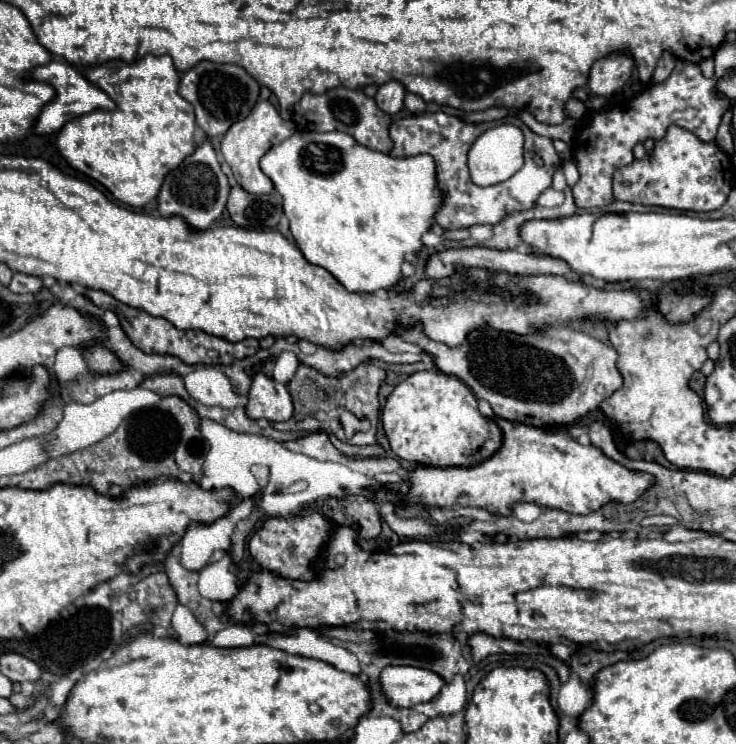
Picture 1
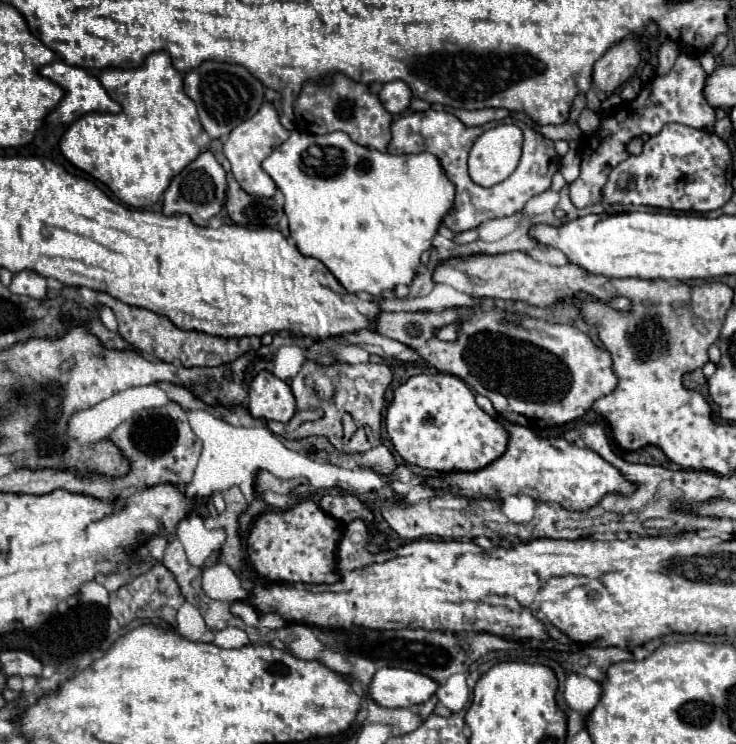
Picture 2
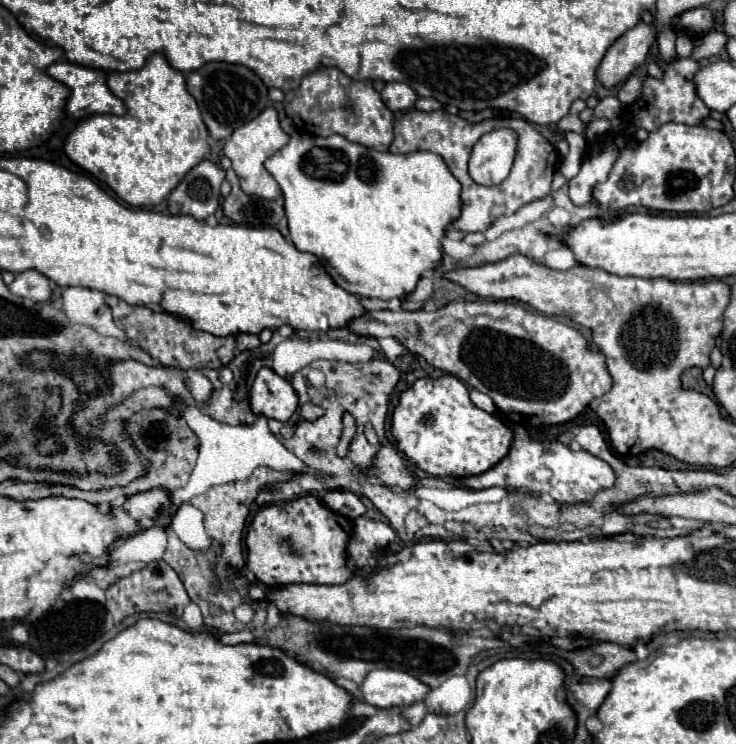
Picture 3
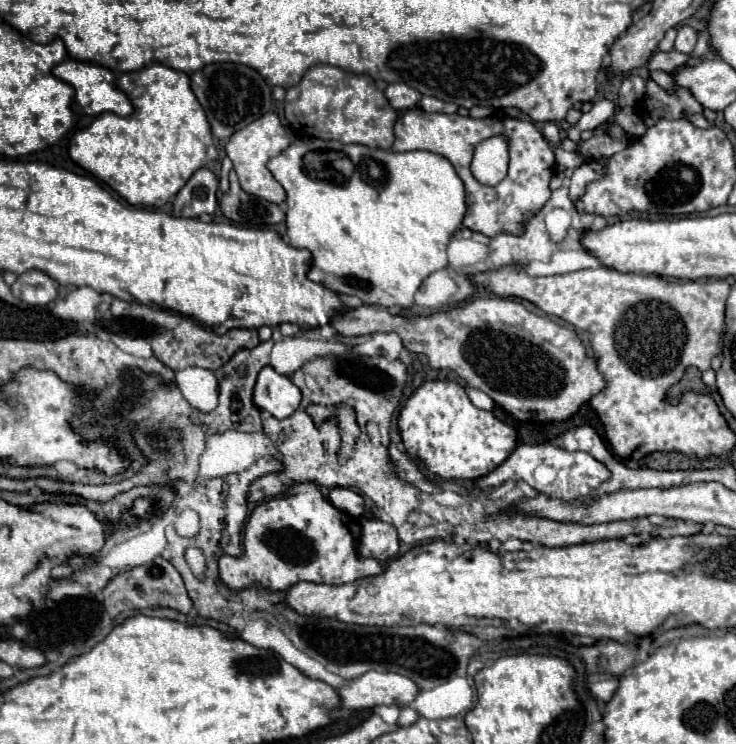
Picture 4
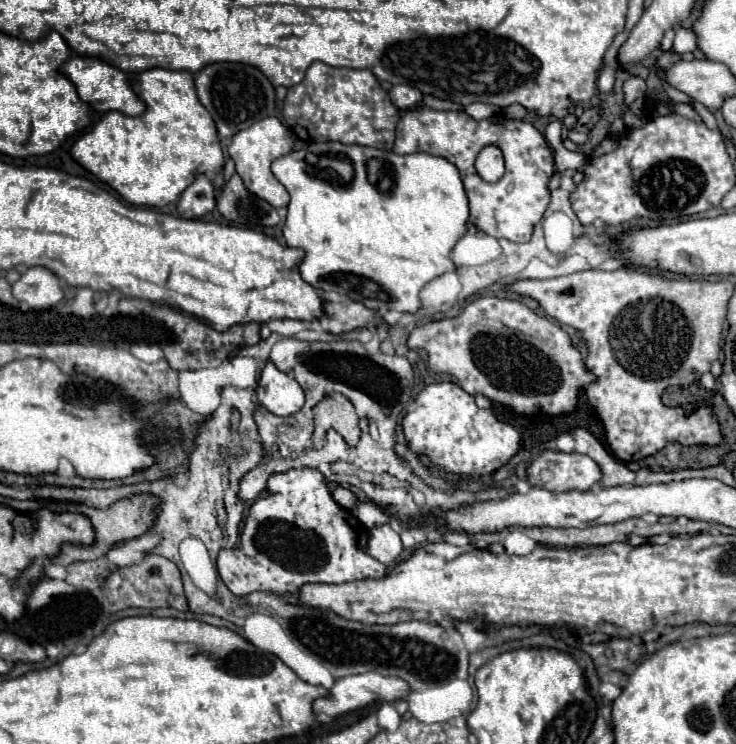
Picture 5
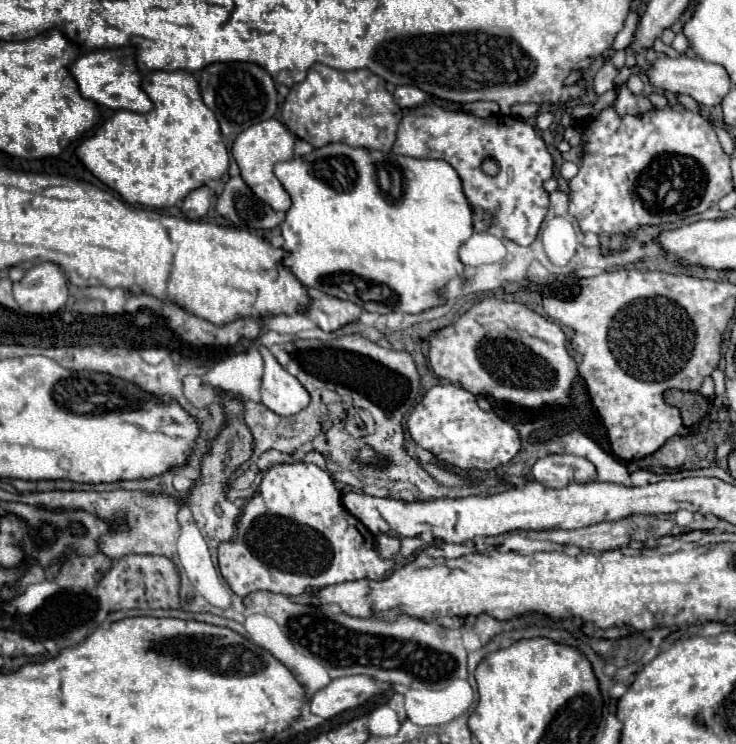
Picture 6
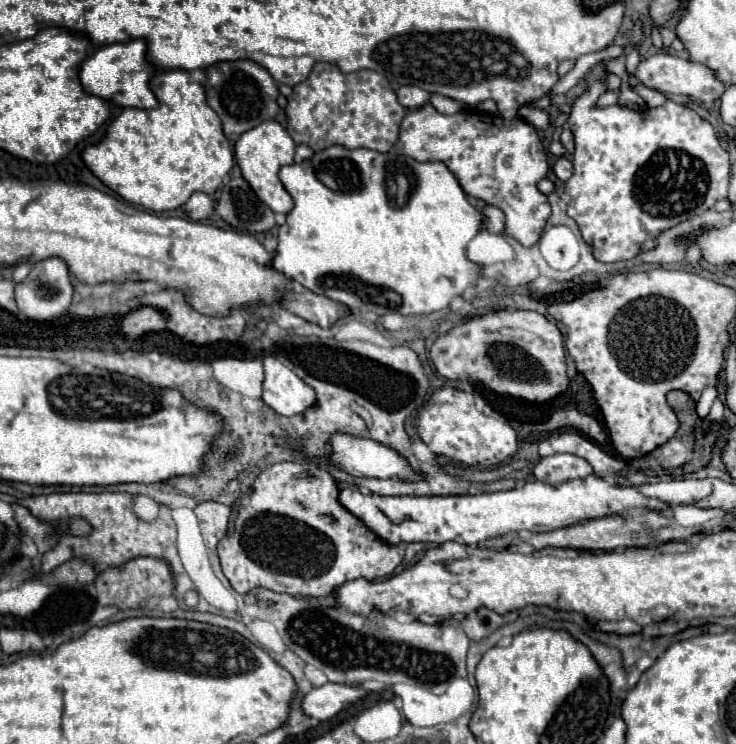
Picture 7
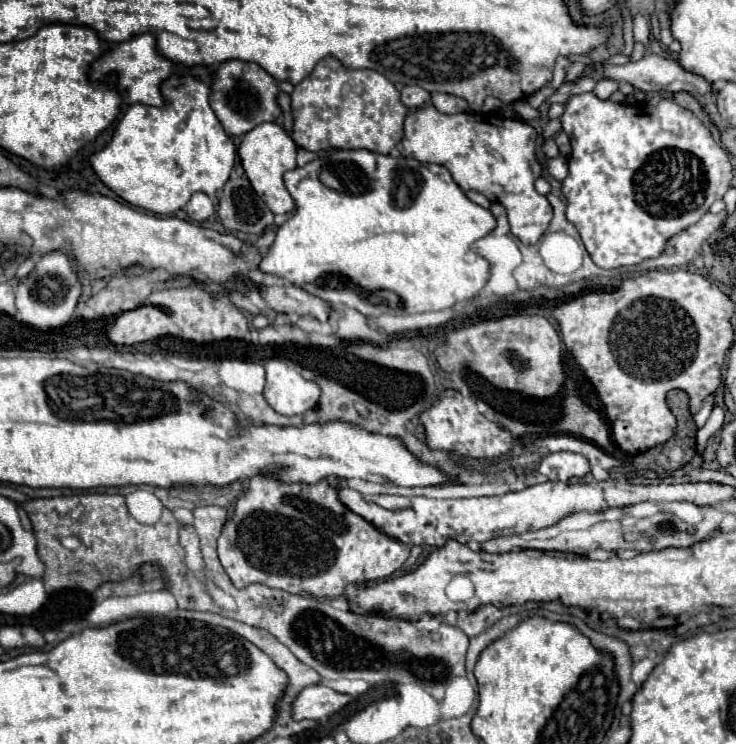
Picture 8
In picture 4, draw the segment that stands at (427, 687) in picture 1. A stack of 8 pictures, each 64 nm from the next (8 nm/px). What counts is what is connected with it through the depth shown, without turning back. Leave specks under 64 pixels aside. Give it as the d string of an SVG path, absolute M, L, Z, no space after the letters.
M366 672L364 676L352 680L348 686L338 688L342 698L342 708L376 708L376 706L408 706L420 688L394 672Z

